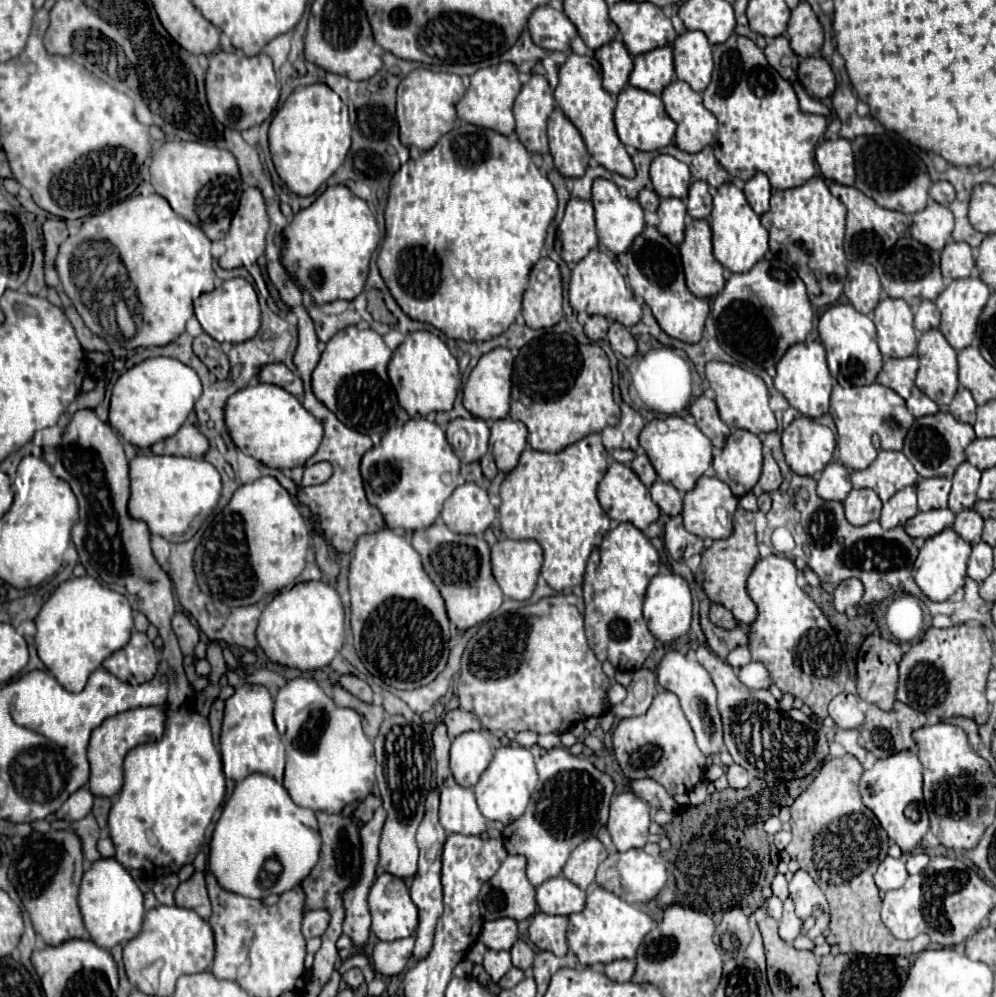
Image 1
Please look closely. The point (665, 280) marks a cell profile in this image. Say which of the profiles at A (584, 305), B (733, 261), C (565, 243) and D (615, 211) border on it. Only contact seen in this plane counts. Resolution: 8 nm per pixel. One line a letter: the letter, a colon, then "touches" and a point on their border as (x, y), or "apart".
A: touches (632, 289)
B: apart
C: apart
D: touches (635, 240)

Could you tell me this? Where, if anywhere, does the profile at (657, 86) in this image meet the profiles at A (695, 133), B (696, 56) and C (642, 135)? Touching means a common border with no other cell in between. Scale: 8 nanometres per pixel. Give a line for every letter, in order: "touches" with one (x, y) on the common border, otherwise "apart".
A: touches (665, 86)
B: touches (673, 62)
C: touches (645, 90)

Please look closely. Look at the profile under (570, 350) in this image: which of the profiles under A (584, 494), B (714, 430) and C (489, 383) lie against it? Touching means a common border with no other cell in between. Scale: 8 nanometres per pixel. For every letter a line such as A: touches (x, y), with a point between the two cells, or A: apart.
A: touches (564, 447)
B: apart
C: touches (511, 384)

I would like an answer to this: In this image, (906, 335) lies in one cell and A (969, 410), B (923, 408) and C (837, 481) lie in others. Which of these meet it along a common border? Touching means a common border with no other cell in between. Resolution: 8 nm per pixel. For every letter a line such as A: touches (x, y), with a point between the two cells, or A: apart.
A: apart
B: apart
C: apart

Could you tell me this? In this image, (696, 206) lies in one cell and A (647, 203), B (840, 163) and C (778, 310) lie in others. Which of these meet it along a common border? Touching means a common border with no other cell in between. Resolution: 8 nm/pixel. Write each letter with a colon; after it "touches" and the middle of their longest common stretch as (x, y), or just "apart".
A: apart
B: apart
C: apart

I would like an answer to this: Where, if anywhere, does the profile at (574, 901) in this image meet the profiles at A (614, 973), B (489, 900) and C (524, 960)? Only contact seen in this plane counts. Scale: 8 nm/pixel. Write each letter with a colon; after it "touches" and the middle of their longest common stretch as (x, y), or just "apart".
A: apart
B: touches (535, 898)
C: apart

